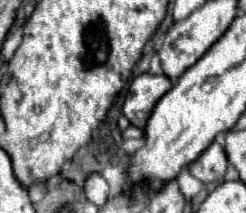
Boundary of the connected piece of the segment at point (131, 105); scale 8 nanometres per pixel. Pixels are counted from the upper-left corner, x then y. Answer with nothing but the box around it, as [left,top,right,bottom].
[123,74,171,128]

